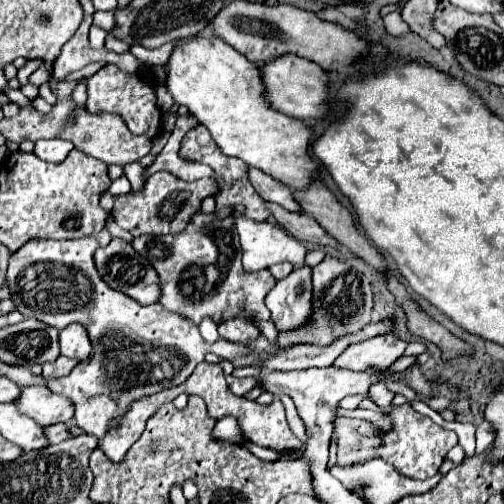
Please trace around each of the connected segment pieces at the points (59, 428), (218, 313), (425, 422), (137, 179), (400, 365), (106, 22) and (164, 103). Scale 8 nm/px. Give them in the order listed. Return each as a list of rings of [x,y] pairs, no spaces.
[[[57,423],[57,425],[45,427],[43,431],[45,431],[49,443],[59,443],[59,441],[63,441],[63,439],[69,437],[69,431],[67,431],[67,429],[69,429],[69,423],[67,423],[67,425],[65,425],[65,423]]]
[[[197,213],[181,235],[141,235],[131,243],[137,253],[147,257],[155,267],[161,283],[159,305],[183,315],[185,319],[199,325],[205,317],[213,319],[217,325],[231,319],[245,321],[269,321],[269,311],[265,307],[265,295],[275,285],[269,271],[259,271],[255,275],[245,273],[241,267],[241,251],[237,243],[237,231],[231,217],[217,219],[213,213]]]
[[[411,403],[393,407],[385,417],[391,419],[391,431],[383,433],[367,419],[335,417],[333,435],[337,439],[337,465],[355,465],[369,459],[383,459],[409,479],[429,479],[437,475],[447,451],[457,445],[457,435],[435,425],[429,417],[417,413]]]
[[[127,163],[127,165],[123,165],[123,171],[125,171],[127,179],[131,181],[133,191],[139,191],[139,189],[143,187],[143,179],[141,179],[141,175],[143,175],[143,167],[141,167],[139,163]]]
[[[402,356],[391,367],[387,370],[387,377],[390,377],[393,373],[404,371],[407,367],[411,366],[416,362],[417,357],[415,356]]]
[[[97,11],[95,13],[95,25],[97,27],[101,27],[101,29],[105,29],[105,31],[109,31],[109,29],[113,29],[113,25],[115,25],[115,21],[113,21],[113,11]]]
[[[163,83],[157,85],[157,105],[161,107],[161,111],[167,111],[167,109],[173,105],[173,99],[171,99],[171,95],[165,91],[165,85],[163,85]]]

